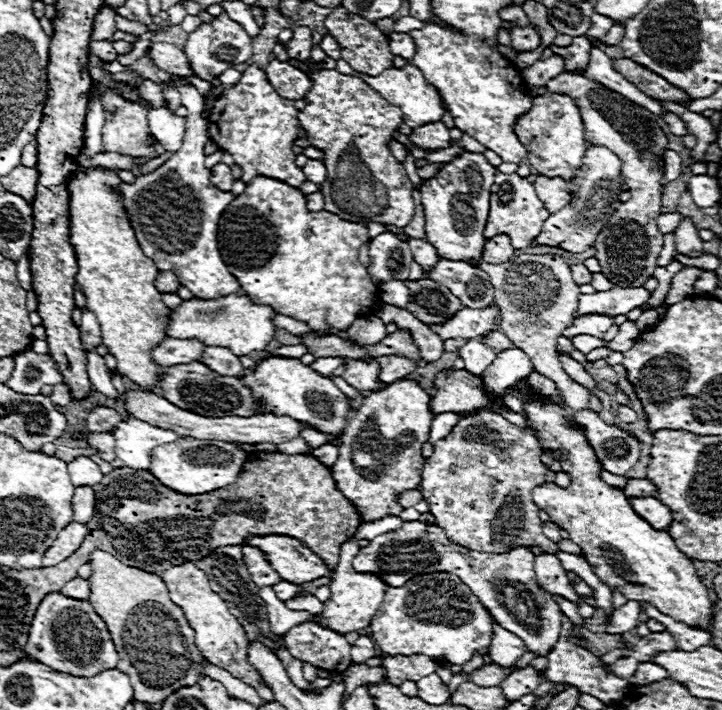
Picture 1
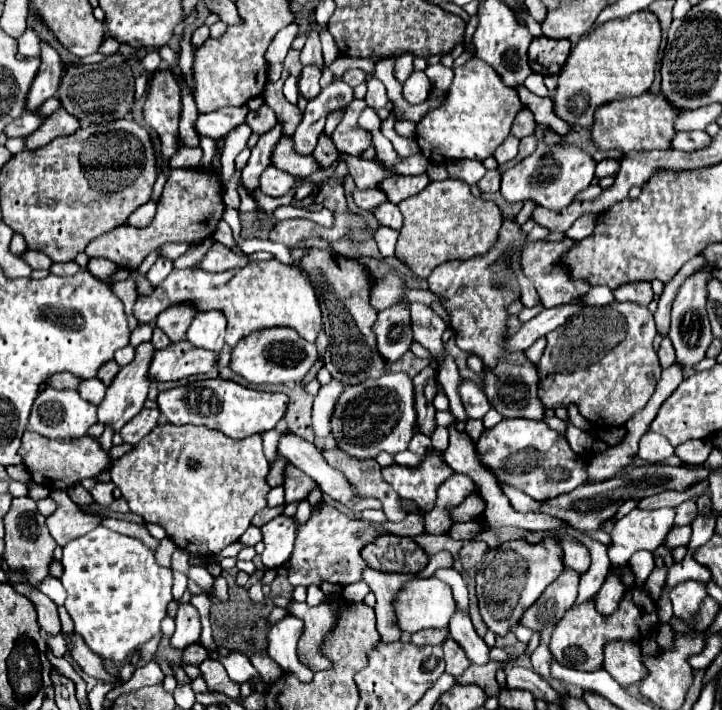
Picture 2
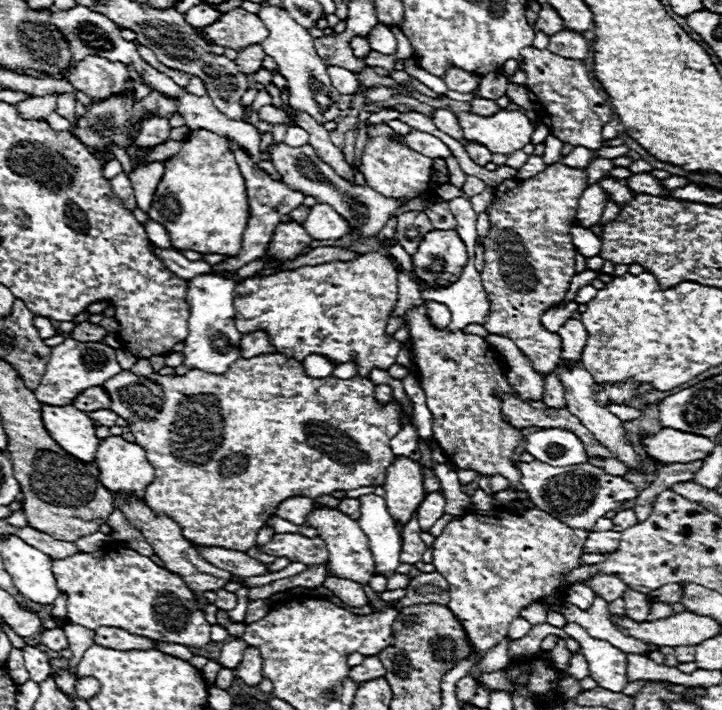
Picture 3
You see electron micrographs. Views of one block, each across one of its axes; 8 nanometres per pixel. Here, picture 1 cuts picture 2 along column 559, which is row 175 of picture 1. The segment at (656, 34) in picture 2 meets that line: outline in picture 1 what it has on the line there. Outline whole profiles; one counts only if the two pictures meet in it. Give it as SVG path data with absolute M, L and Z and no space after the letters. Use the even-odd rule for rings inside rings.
M92 168L88 172L78 172L70 178L68 190L70 190L70 244L76 252L78 262L78 274L76 284L86 296L86 306L96 314L102 340L108 346L110 354L118 360L118 372L126 378L130 378L134 384L142 386L142 390L156 390L160 382L160 366L152 362L152 350L168 336L164 330L168 328L168 306L162 302L160 292L154 286L156 274L160 270L156 264L142 254L138 240L134 236L134 230L128 222L128 214L124 210L124 204L120 196L116 194L116 186L122 180L112 172L104 168Z

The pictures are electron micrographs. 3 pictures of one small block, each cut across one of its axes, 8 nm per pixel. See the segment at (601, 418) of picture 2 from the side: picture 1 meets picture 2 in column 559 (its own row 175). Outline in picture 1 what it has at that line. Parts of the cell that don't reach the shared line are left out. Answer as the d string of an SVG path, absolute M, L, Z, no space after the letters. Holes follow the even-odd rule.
M320 70L310 74L314 86L306 94L308 104L300 110L300 126L308 132L312 146L320 148L326 158L328 182L320 186L326 208L352 222L376 222L404 228L412 222L414 200L412 182L404 166L390 154L386 142L402 122L402 110L388 104L364 80L336 70ZM338 100L338 102L330 102Z

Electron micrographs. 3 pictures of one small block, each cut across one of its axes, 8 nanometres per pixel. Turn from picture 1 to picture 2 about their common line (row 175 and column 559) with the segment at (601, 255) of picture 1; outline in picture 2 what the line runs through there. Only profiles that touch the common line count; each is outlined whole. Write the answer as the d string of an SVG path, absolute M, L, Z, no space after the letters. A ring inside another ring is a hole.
M632 586L624 592L624 596L618 602L618 608L610 616L604 616L596 610L594 598L572 606L552 632L550 652L552 652L554 660L560 662L562 666L568 666L574 670L584 670L584 672L598 670L598 668L602 668L604 646L610 640L640 642L650 632L654 632L656 622L658 622L658 606L654 604L654 600L648 596L648 592L644 588Z

